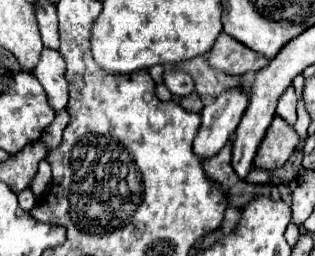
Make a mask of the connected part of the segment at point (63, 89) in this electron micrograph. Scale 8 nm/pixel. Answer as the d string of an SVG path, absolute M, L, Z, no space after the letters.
M50 48L42 50L40 62L32 70L36 80L44 86L48 94L48 102L56 112L64 110L68 104L68 84L66 84L64 72L66 72L66 64L62 56Z

